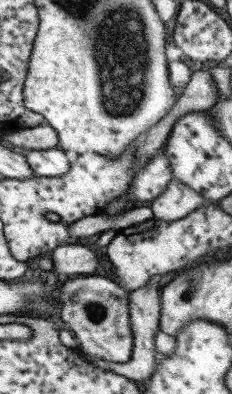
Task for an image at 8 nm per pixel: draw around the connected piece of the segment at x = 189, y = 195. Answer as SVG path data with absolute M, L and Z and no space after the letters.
M171 178L165 190L151 201L148 208L153 220L173 222L186 217L203 204L203 198L197 192L181 184L179 179Z

